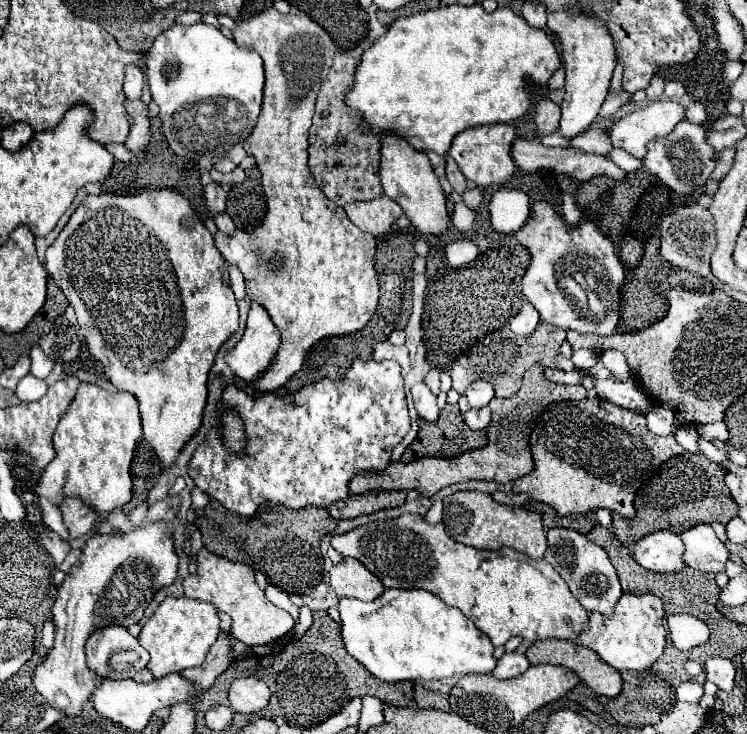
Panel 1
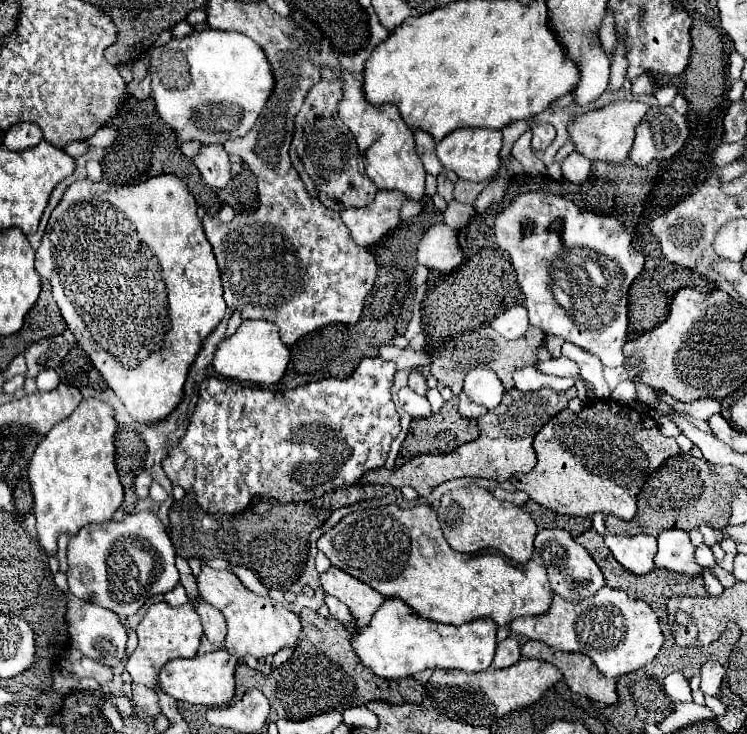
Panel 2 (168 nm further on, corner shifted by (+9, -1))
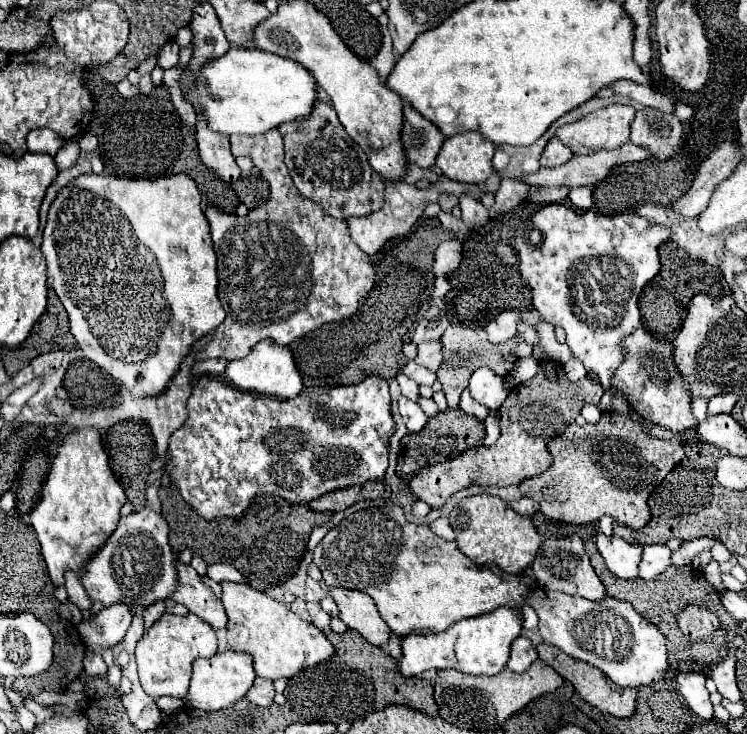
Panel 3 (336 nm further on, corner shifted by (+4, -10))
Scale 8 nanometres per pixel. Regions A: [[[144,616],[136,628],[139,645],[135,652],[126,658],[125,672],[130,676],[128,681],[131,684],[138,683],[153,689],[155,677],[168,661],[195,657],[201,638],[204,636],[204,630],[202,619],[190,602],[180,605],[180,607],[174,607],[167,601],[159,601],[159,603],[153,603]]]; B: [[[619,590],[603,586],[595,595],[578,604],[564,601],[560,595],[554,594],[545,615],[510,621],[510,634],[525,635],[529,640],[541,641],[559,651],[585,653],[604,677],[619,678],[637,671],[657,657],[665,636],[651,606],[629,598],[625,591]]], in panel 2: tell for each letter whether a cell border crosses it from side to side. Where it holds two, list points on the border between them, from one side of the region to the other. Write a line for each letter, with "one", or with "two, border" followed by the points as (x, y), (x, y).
A: one
B: one

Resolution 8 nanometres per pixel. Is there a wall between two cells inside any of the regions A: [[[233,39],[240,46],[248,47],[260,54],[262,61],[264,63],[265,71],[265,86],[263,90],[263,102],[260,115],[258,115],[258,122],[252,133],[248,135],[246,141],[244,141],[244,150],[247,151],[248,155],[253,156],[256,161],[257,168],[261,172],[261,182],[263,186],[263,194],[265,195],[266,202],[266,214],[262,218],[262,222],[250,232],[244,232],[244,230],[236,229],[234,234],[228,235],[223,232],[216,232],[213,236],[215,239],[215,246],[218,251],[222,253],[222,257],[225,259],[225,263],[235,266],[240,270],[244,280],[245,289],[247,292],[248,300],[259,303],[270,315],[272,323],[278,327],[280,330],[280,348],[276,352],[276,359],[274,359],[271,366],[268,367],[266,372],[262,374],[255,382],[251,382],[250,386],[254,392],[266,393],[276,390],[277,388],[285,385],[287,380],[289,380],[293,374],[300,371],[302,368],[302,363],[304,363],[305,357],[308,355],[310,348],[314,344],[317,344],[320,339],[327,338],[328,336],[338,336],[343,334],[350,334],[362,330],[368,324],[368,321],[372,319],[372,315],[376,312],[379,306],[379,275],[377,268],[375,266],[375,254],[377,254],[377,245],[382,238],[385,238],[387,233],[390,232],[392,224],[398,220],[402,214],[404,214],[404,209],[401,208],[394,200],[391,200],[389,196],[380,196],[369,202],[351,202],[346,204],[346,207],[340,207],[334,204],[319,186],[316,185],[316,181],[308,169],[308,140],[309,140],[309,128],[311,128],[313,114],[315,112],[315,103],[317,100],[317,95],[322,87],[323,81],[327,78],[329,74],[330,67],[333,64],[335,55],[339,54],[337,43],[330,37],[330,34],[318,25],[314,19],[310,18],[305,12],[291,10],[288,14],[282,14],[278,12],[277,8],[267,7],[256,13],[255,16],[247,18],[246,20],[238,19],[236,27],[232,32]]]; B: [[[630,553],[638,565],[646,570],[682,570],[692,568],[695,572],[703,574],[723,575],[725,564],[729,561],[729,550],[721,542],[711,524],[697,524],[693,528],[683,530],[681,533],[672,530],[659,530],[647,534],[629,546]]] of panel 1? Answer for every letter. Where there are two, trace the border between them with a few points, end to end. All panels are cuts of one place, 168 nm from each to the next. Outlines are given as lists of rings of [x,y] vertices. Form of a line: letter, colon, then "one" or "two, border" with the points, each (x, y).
A: two, border (344, 207), (345, 214), (358, 228), (379, 240)
B: two, border (679, 533), (678, 535), (683, 544), (682, 560), (685, 566)

